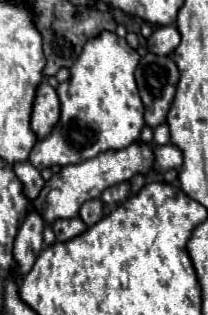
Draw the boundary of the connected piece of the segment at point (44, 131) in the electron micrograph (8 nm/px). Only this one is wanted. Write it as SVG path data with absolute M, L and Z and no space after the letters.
M43 81L37 87L37 95L33 101L33 113L31 113L31 129L37 135L37 139L45 139L45 135L49 135L49 131L53 131L53 127L57 125L61 107L59 107L59 97L57 91Z

